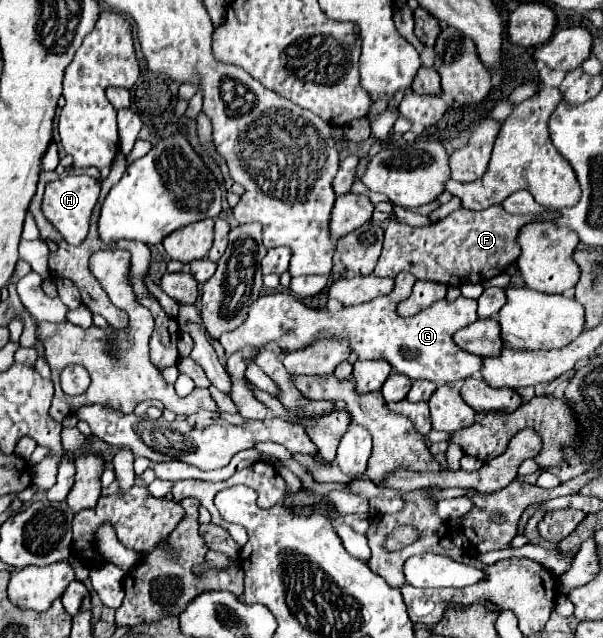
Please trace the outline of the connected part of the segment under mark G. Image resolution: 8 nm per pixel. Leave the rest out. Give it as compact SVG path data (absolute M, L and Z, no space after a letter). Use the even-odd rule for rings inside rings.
M401 272L394 280L394 294L370 300L366 304L342 308L338 312L308 308L290 292L260 296L250 306L244 324L238 330L222 334L220 344L228 356L234 354L236 350L248 352L254 346L264 348L270 342L276 342L284 352L294 352L298 348L304 348L306 344L312 344L322 336L346 336L360 360L386 358L396 372L412 380L424 378L442 386L476 374L478 368L482 366L482 358L466 350L458 350L458 346L452 340L452 334L456 330L464 328L466 324L472 324L478 318L476 300L462 300L462 296L454 302L438 300L410 318L400 318L396 314L396 306L398 302L410 296L416 278L410 272Z

